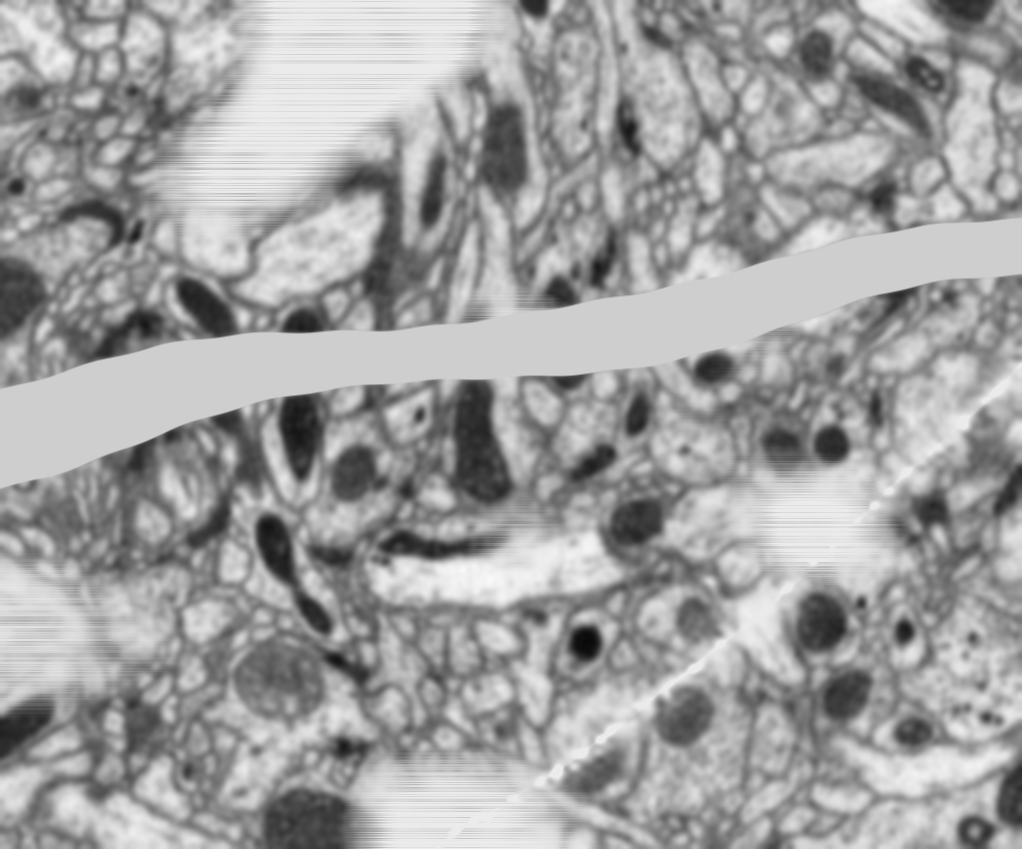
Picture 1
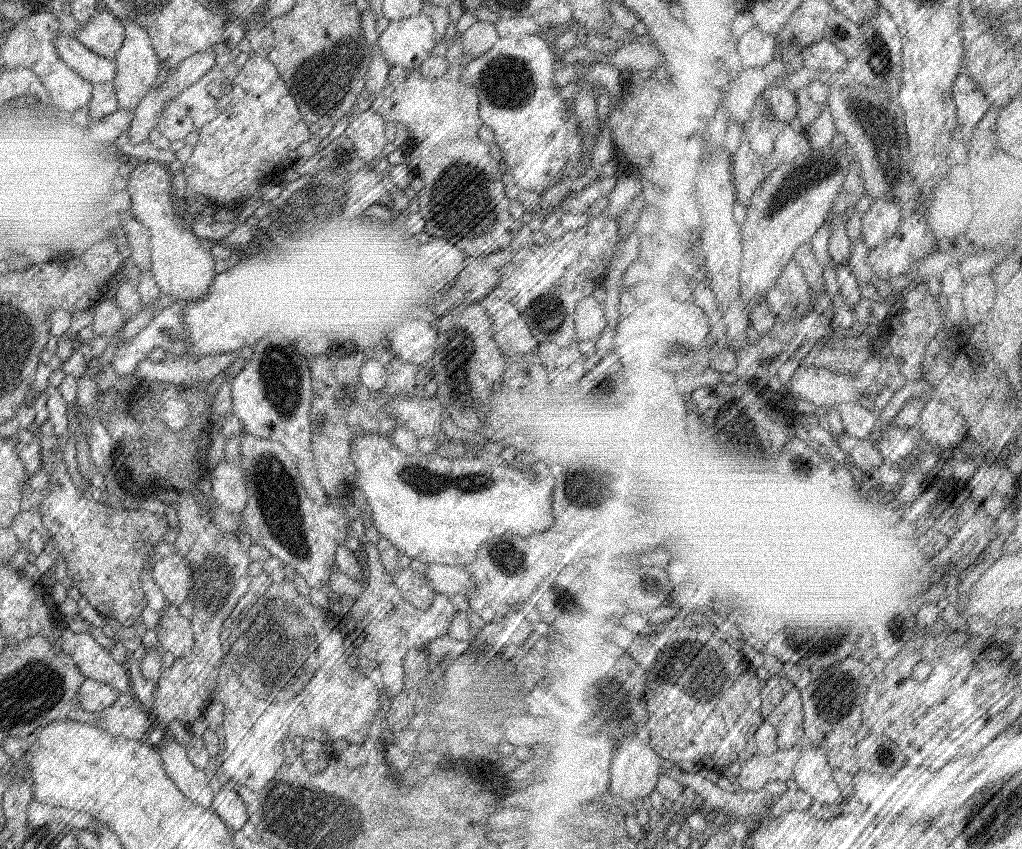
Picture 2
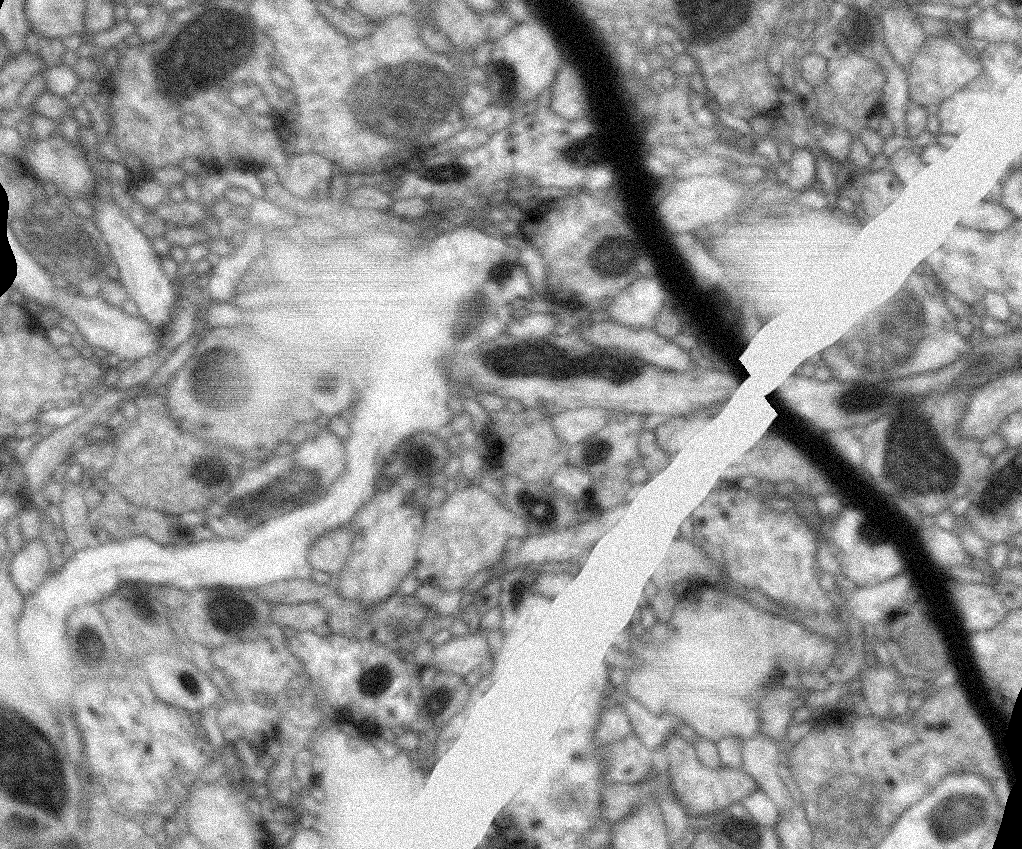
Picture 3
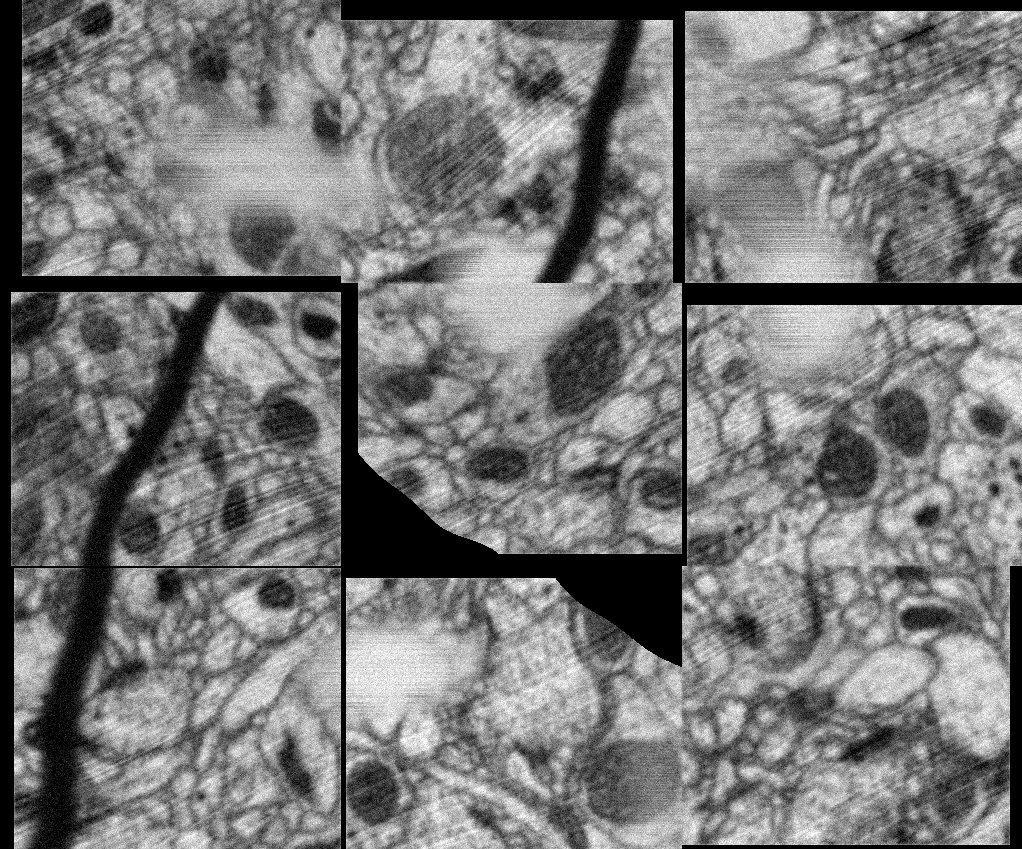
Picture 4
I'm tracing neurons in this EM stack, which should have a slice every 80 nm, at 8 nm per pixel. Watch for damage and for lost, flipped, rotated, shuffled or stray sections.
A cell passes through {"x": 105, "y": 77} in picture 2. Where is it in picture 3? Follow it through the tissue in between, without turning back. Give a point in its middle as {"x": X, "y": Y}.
{"x": 1014, "y": 197}

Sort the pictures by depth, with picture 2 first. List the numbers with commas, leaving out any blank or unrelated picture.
2, 4, 1, 3

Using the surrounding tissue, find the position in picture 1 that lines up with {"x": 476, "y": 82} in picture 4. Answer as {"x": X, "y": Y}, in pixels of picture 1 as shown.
{"x": 293, "y": 739}

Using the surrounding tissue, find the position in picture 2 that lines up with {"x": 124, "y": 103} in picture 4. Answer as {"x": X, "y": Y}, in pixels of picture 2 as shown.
{"x": 870, "y": 402}

